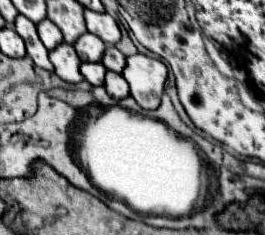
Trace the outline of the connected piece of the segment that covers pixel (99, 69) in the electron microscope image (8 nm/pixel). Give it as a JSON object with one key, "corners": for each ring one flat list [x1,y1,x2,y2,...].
{"corners":[[98,61,98,63,82,63,80,71,84,75,84,79,90,85,104,85,104,75,106,75,106,67]]}

